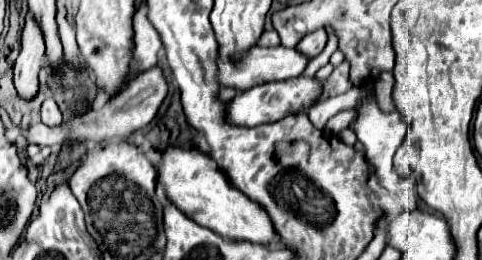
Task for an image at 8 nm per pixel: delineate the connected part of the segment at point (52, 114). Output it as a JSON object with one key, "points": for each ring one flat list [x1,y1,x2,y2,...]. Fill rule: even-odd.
{"points":[[48,98,42,102,42,122,46,126,60,126,62,124,62,112,54,98]]}

